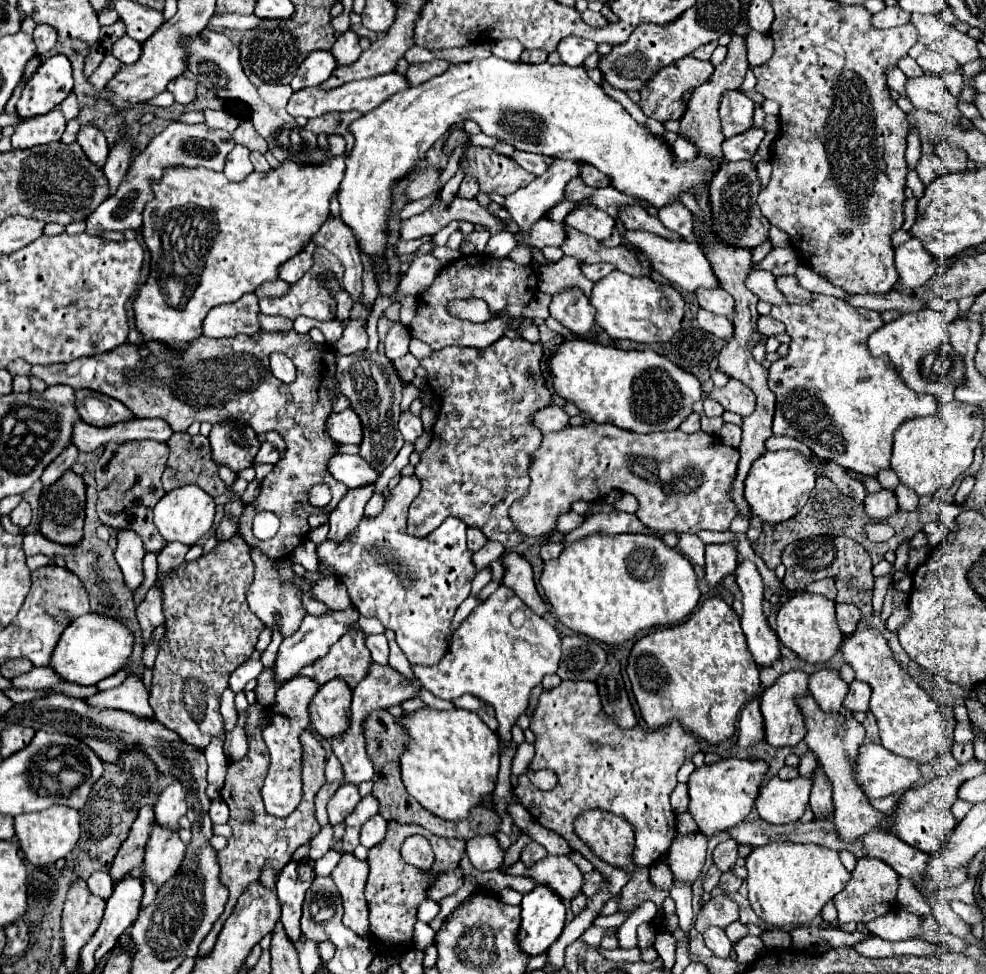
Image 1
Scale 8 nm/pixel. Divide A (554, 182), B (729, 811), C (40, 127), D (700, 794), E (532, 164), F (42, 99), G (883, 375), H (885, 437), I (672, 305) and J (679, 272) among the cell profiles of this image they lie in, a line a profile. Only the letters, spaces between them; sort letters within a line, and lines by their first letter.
A
B D
C
E
F
G H
I
J

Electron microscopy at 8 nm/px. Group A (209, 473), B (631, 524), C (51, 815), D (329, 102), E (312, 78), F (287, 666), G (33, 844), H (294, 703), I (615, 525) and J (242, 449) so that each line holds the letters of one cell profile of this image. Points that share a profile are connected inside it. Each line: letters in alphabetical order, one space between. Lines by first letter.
A
B I
C G
D
E
F
H
J

